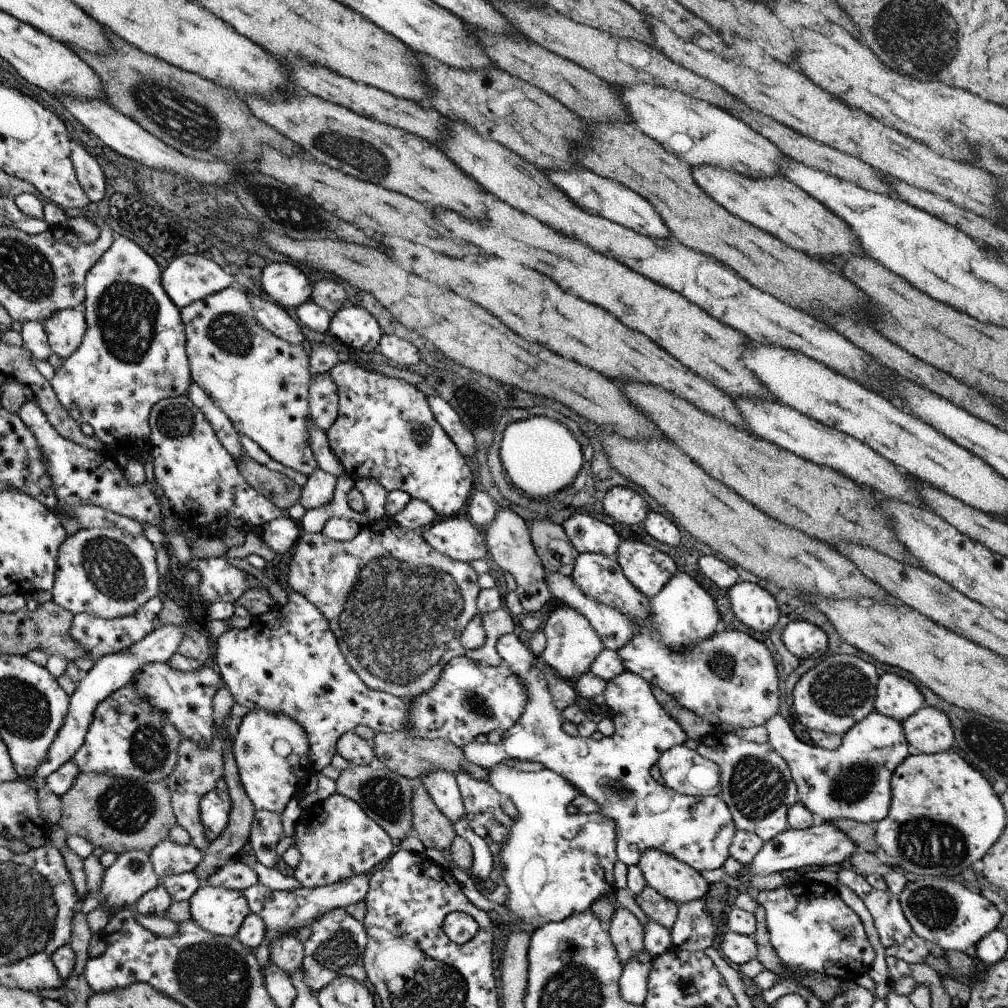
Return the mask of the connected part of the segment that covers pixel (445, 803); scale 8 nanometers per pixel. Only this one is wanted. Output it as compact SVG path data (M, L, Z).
M434 771L419 778L440 812L454 824L465 818L465 808L457 780L448 771Z

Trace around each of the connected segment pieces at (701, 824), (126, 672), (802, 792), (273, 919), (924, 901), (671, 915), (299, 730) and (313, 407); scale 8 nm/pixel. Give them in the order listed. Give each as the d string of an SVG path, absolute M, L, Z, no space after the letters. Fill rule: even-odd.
M517 632L501 636L498 639L496 650L503 660L502 664L508 666L523 681L523 686L527 691L527 703L516 724L503 732L500 742L481 744L474 740L463 746L461 749L466 760L489 770L508 758L540 762L544 769L551 770L567 779L574 788L578 788L578 792L582 792L582 795L588 796L598 803L601 814L614 820L617 860L627 867L638 865L642 854L650 848L658 848L658 850L674 856L676 860L688 864L698 873L703 870L720 869L726 864L730 856L729 848L738 828L734 824L726 802L718 795L692 797L679 794L658 783L650 775L652 766L656 764L658 757L664 751L673 746L682 745L688 738L678 721L673 719L656 700L649 682L636 673L626 670L609 680L603 698L604 703L610 708L609 713L615 724L616 732L611 737L603 737L601 740L594 740L591 737L573 737L562 729L562 723L565 720L561 710L555 707L551 690L541 671L541 660L518 639Z
M164 625L162 628L156 628L141 642L135 643L133 647L99 659L89 672L84 673L82 679L77 683L74 694L71 695L72 703L70 704L64 727L49 749L45 763L42 763L37 772L34 772L36 780L39 782L46 780L54 772L57 772L58 768L73 760L73 757L85 745L85 738L93 724L93 718L99 705L113 695L114 692L126 687L126 684L132 683L132 680L138 676L138 672L144 671L146 667L156 663L168 663L170 658L177 653L178 648L181 647L184 637L185 633L182 632L180 626Z
M875 710L845 732L840 746L833 751L800 741L794 735L790 722L778 713L768 719L764 726L767 728L770 746L791 770L799 802L818 821L833 823L850 819L859 823L877 824L888 816L893 772L910 755L909 742L900 721Z
M362 872L357 876L350 876L350 879L344 880L341 883L335 883L320 888L296 888L296 890L284 890L278 892L269 890L266 886L257 883L243 890L245 896L248 898L249 908L257 916L262 916L262 922L266 924L266 938L262 940L262 944L258 946L254 952L261 961L262 968L268 966L270 961L270 944L280 938L284 932L299 931L304 926L312 925L322 914L326 914L328 910L334 908L344 908L351 904L364 901L366 894L368 894L370 882L370 874Z
M926 875L921 880L908 881L897 897L914 932L945 951L970 952L982 937L1000 928L1000 912L993 903L948 877Z
M646 886L638 896L635 896L636 903L644 911L646 917L652 918L654 922L662 924L664 928L671 930L677 920L679 905L667 900L654 888Z
M254 709L242 720L236 737L233 738L234 754L240 781L254 809L272 811L282 816L287 804L305 789L315 771L310 762L309 736L303 726L284 713L267 713ZM274 742L286 742L292 747L289 756L280 756L272 749Z
M327 370L312 375L308 396L309 416L318 428L326 432L336 420L339 405L337 384Z

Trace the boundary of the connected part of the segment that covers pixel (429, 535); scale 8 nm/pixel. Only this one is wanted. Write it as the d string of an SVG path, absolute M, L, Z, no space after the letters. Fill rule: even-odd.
M454 515L446 518L446 520L442 519L440 522L432 524L430 528L423 530L423 537L434 550L453 558L455 561L471 563L478 559L484 559L487 553L484 531L479 530L465 515Z

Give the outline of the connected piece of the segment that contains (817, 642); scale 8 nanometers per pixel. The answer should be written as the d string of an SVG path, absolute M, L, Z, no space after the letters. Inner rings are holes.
M796 620L784 627L781 634L786 648L800 660L827 654L829 638L824 630L806 620Z

